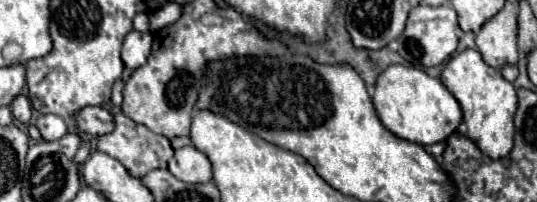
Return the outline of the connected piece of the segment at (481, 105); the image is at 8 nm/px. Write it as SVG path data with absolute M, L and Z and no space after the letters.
M468 48L448 60L446 68L442 70L442 84L454 94L454 98L462 106L464 120L458 132L474 140L480 146L480 150L494 160L508 156L508 152L512 150L512 142L514 142L512 140L514 136L512 118L518 108L518 98L514 86L502 76L502 72L488 66L482 60L478 50Z

